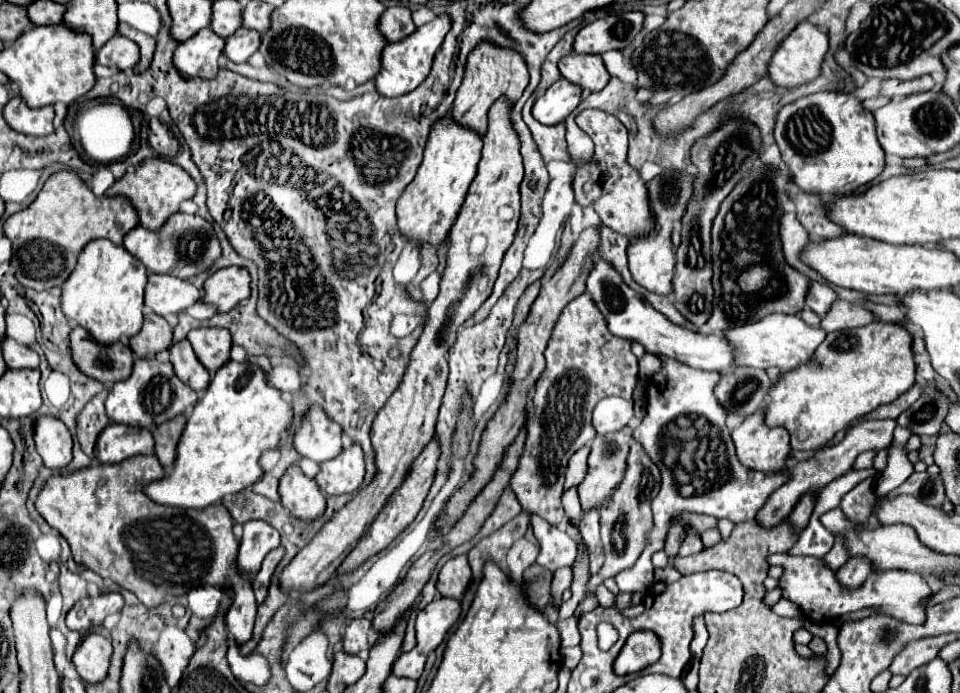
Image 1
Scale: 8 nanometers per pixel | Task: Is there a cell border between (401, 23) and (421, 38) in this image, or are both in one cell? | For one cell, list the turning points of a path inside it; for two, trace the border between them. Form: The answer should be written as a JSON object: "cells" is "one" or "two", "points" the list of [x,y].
{"cells":"two","points":[[388,43],[404,40],[405,38],[407,38],[407,36],[413,34],[413,32],[415,32],[415,30],[418,28]]}

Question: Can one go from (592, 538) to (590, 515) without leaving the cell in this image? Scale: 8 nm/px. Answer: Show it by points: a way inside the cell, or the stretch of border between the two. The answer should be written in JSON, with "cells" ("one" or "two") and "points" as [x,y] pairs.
{"cells":"one","points":[[594,527]]}

